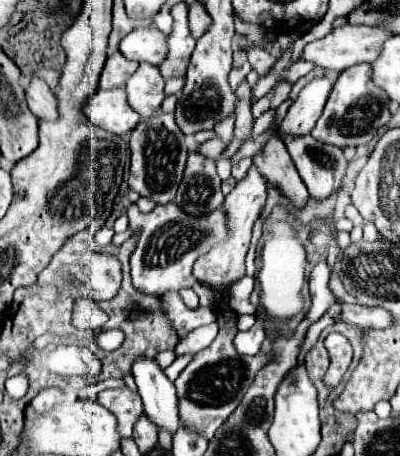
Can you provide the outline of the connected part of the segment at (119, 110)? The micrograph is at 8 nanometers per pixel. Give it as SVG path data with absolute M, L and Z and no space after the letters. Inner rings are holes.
M98 88L86 104L86 116L94 126L122 136L138 124L138 112L128 104L124 88L102 90Z

